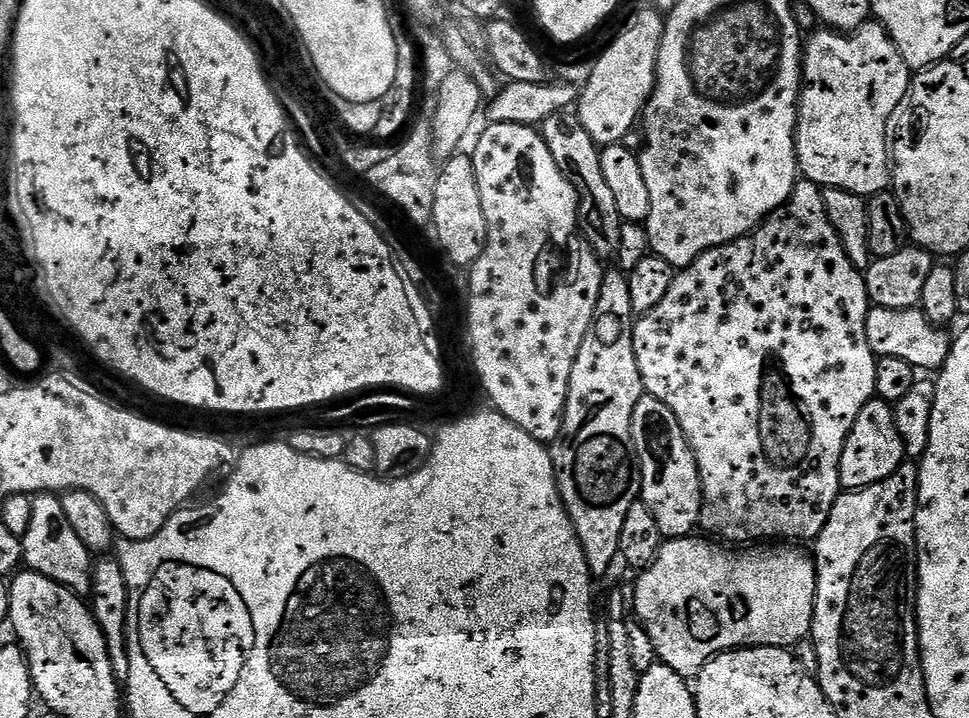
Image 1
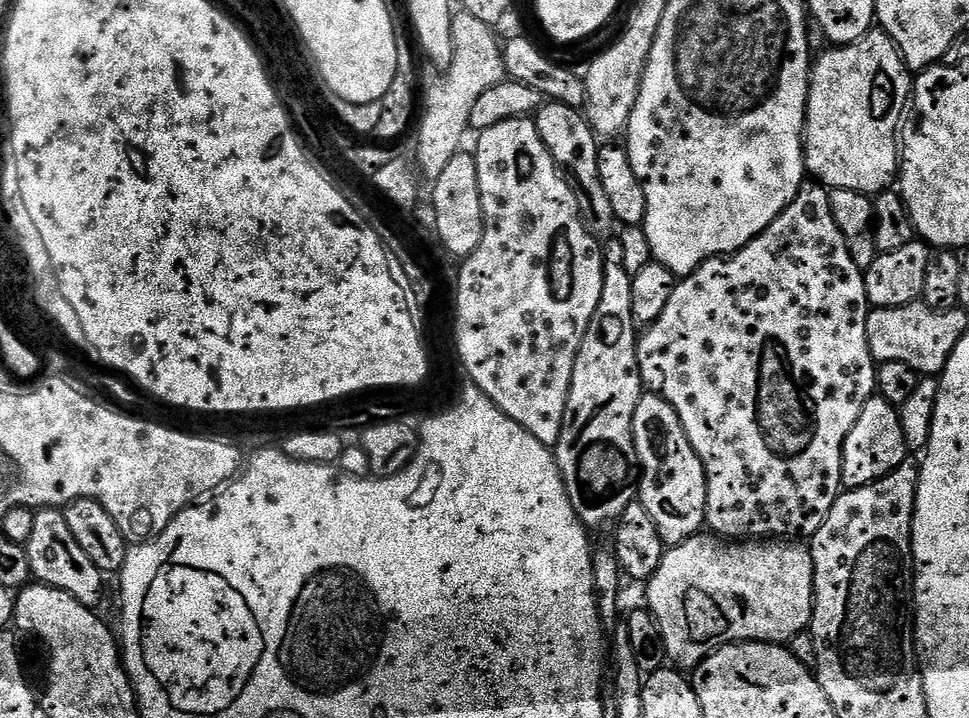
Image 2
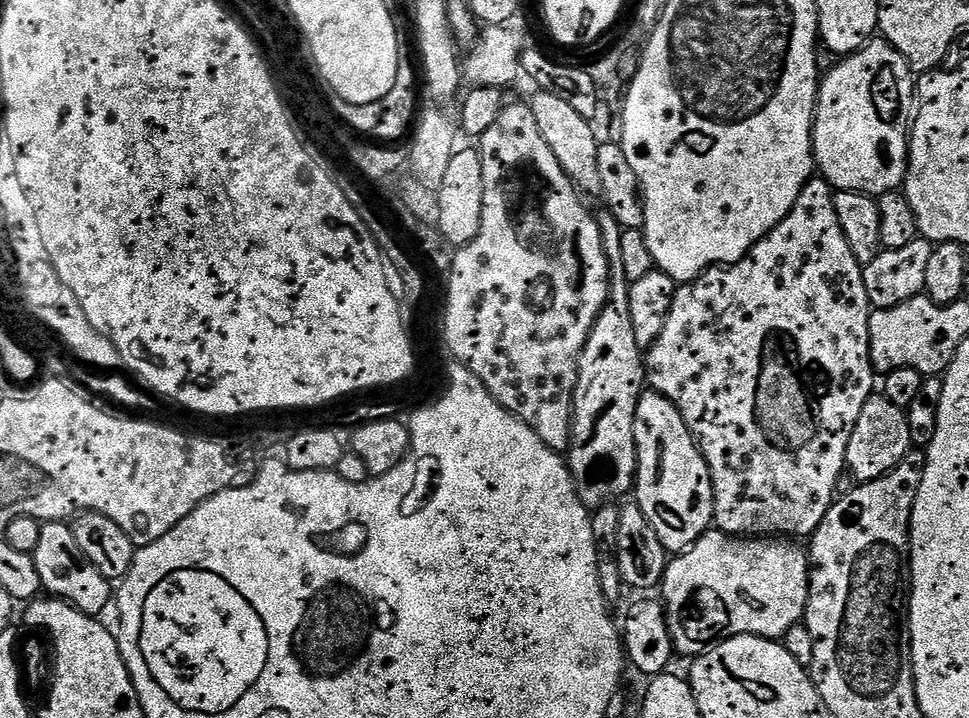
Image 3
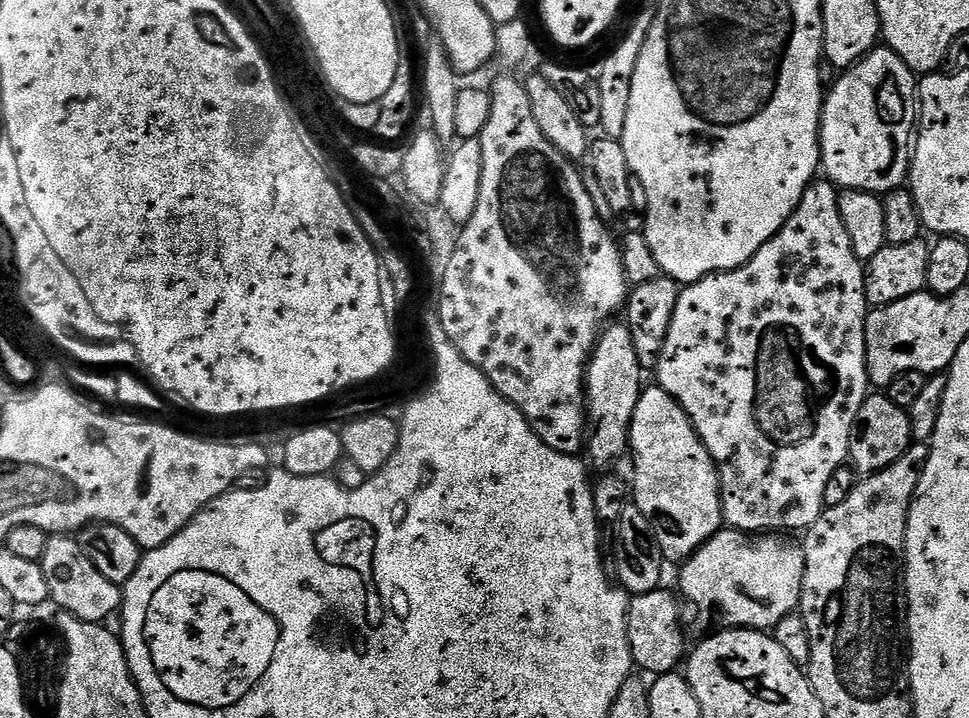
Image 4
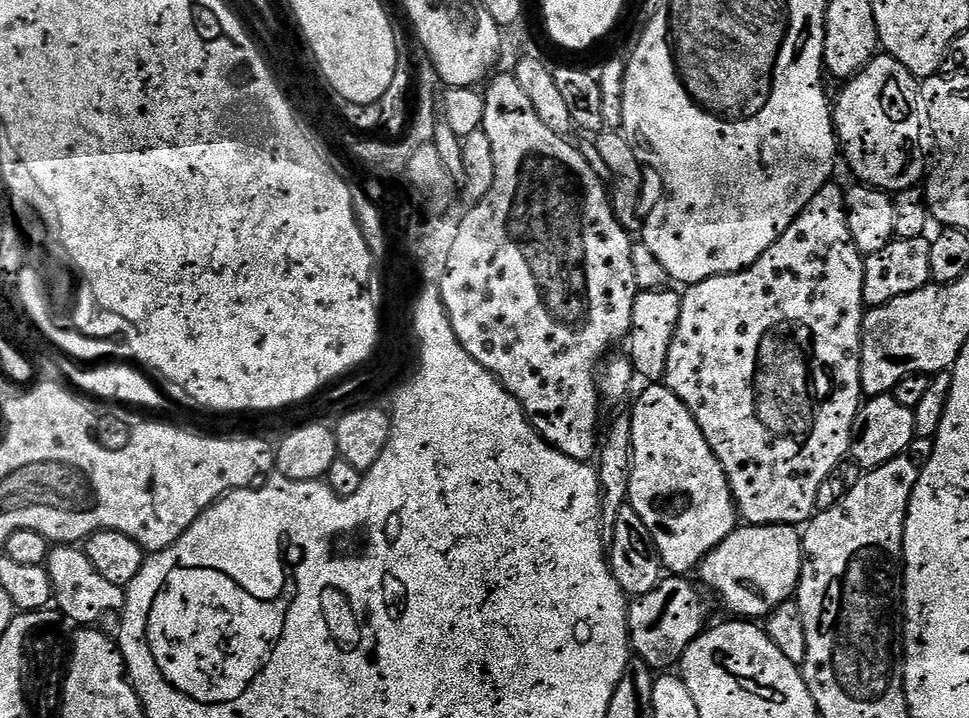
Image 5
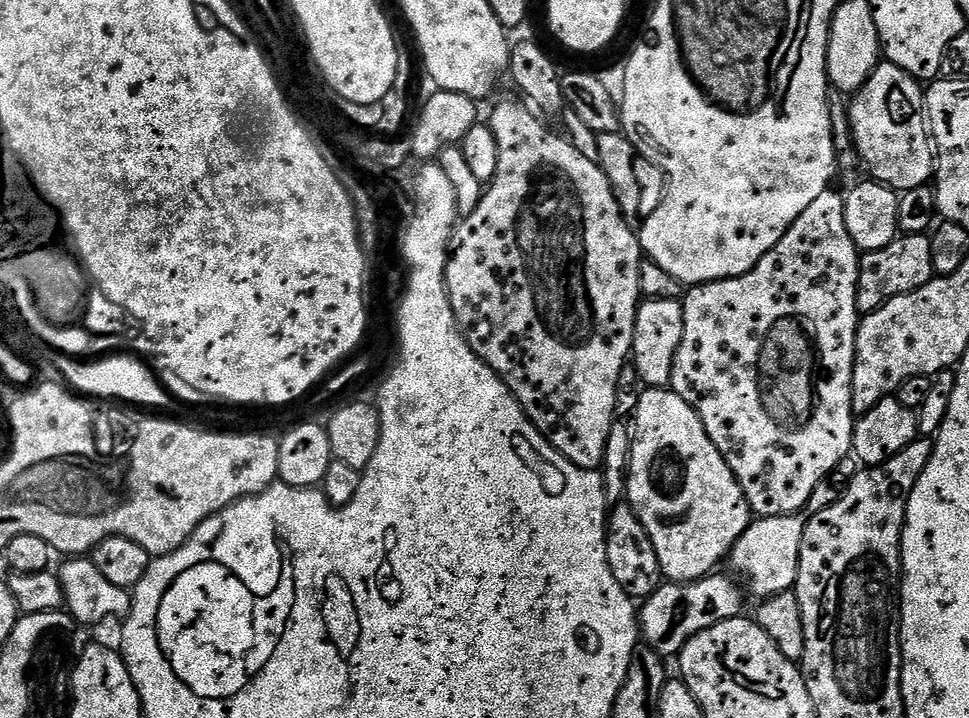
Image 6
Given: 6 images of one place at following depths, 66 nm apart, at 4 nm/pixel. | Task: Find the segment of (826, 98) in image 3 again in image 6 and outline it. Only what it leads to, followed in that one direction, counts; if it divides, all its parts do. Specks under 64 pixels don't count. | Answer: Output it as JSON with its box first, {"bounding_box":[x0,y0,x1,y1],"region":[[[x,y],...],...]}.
{"bounding_box":[848,62,934,194],"region":[[[881,62],[859,92],[851,97],[848,114],[859,163],[868,167],[867,175],[876,183],[903,194],[933,179],[934,144],[926,123],[926,92],[921,81],[898,66]]]}

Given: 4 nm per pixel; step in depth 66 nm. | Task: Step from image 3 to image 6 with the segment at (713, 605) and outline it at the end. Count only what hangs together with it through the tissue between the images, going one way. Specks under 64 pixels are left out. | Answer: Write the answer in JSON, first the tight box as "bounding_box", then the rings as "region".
{"bounding_box":[730,514,805,598],"region":[[[800,514],[762,516],[753,519],[742,534],[742,538],[738,538],[738,542],[734,542],[730,553],[733,568],[731,571],[739,577],[743,587],[749,593],[752,591],[756,598],[767,598],[795,589],[805,523],[805,517]]]}

